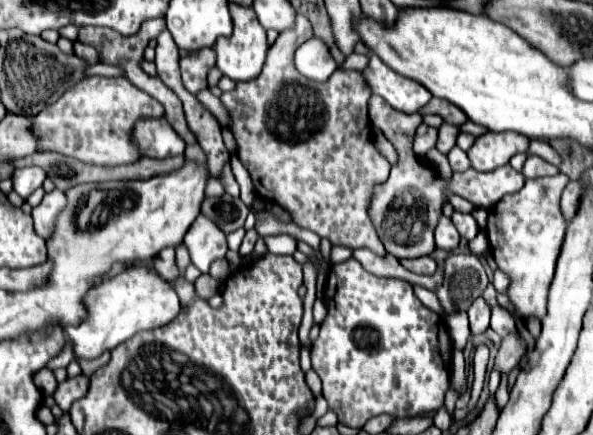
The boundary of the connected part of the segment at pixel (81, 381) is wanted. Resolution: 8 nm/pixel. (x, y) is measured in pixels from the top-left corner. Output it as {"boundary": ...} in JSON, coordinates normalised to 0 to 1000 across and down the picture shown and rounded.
{"boundary":[[[130,864],[130,869],[113,869],[110,878],[103,878],[93,897],[93,924],[106,947],[116,947],[120,929],[126,920],[137,920],[150,897],[150,869],[147,864]]]}

